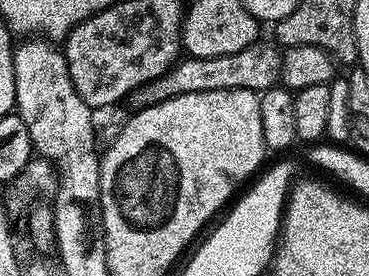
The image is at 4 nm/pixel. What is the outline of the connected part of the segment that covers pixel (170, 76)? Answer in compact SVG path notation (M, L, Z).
M256 43L245 47L245 51L233 51L233 55L216 57L184 56L166 69L157 79L145 83L140 89L134 89L129 98L132 110L144 109L146 105L165 103L177 95L189 95L197 91L225 91L226 89L270 89L279 81L279 63L281 53L274 44Z

